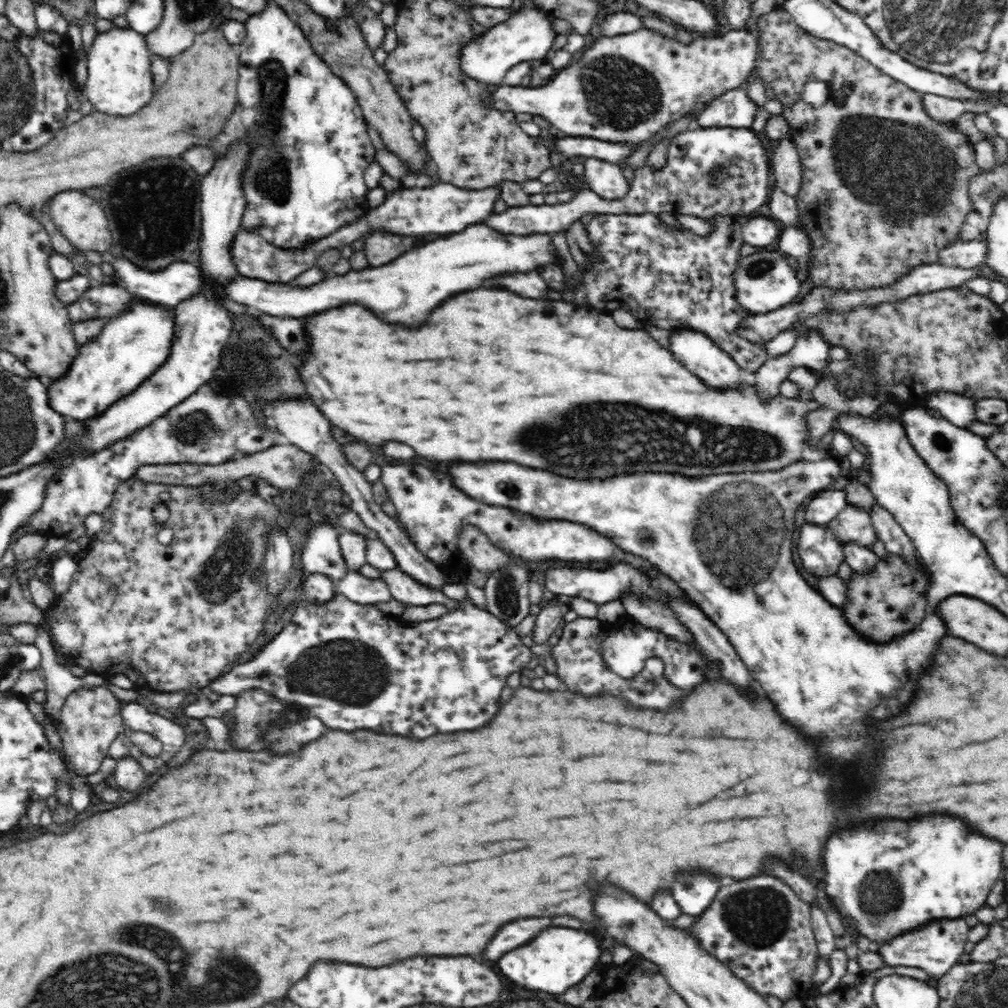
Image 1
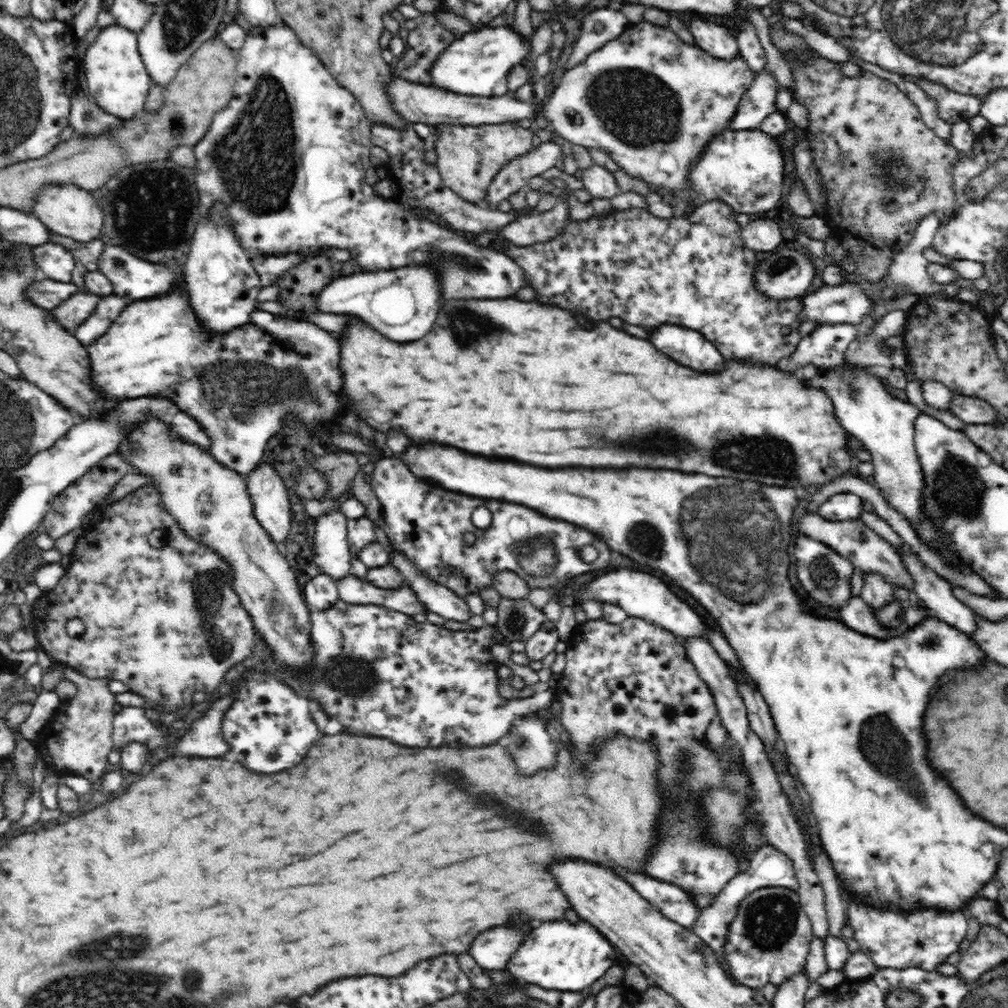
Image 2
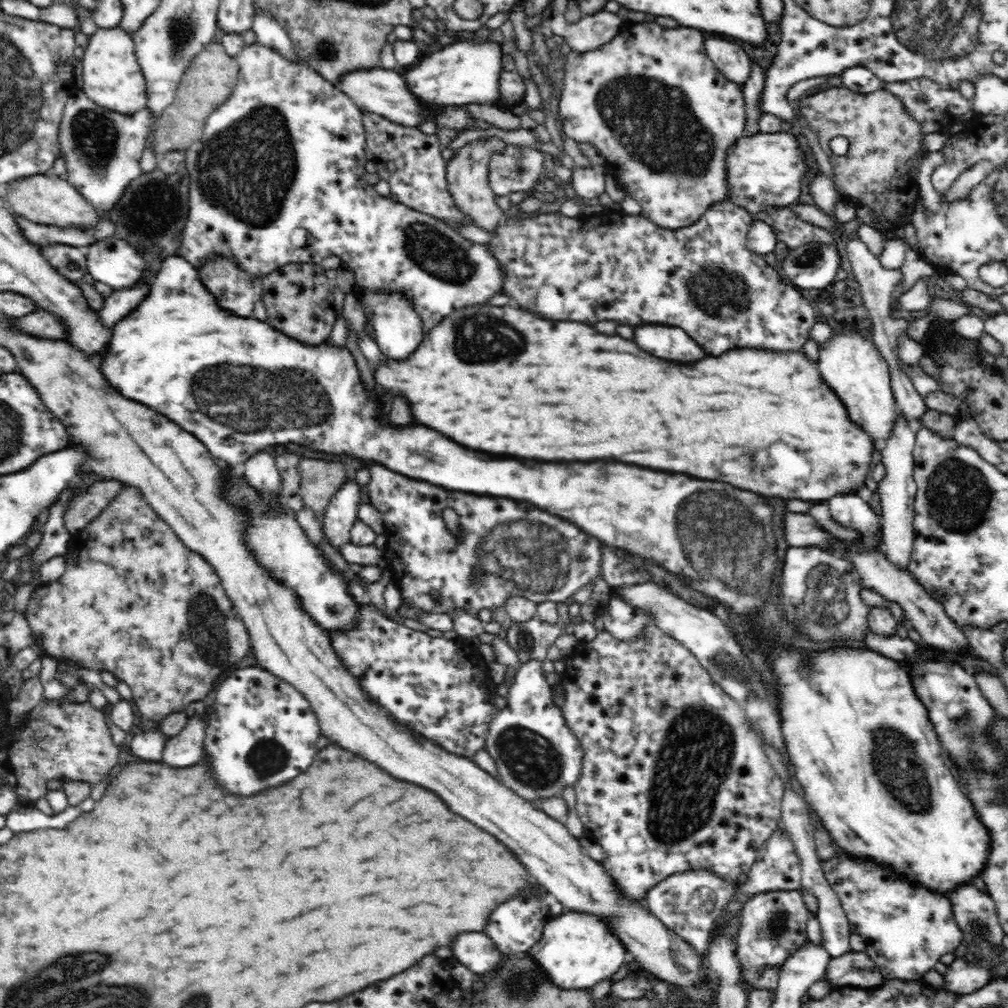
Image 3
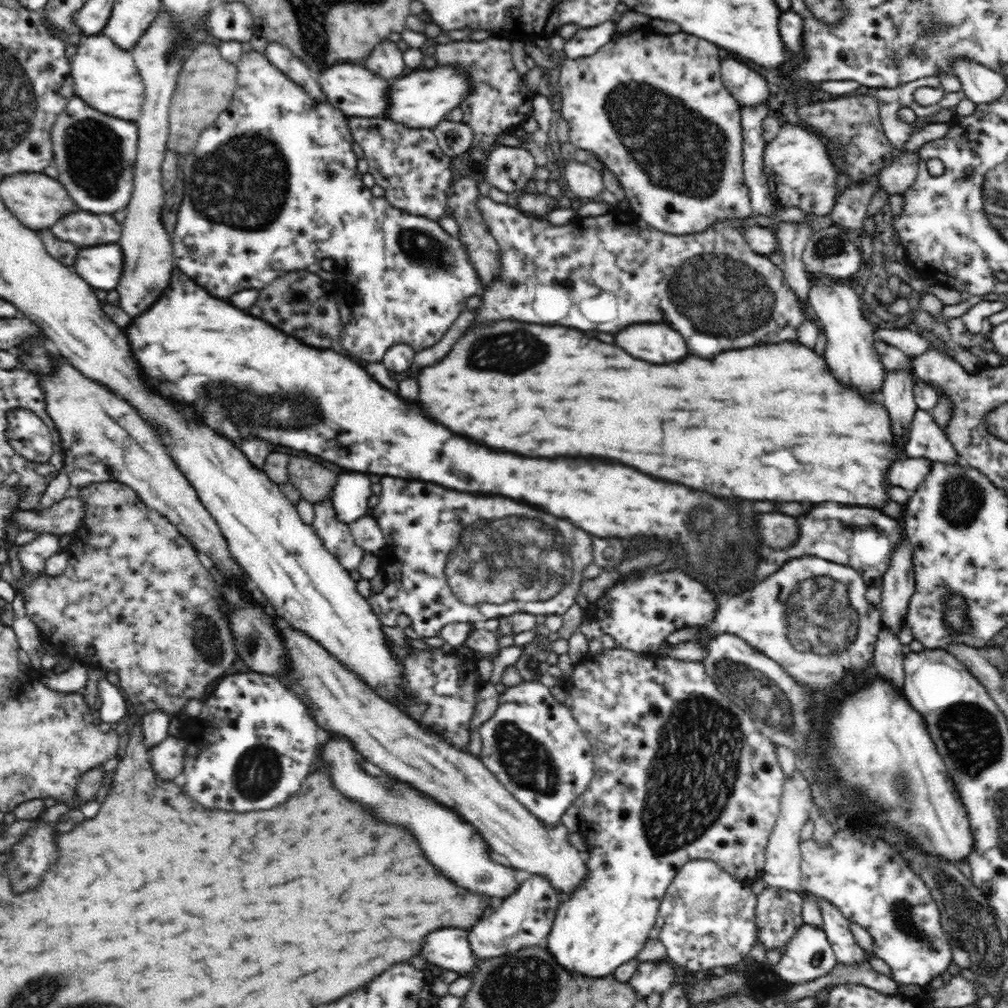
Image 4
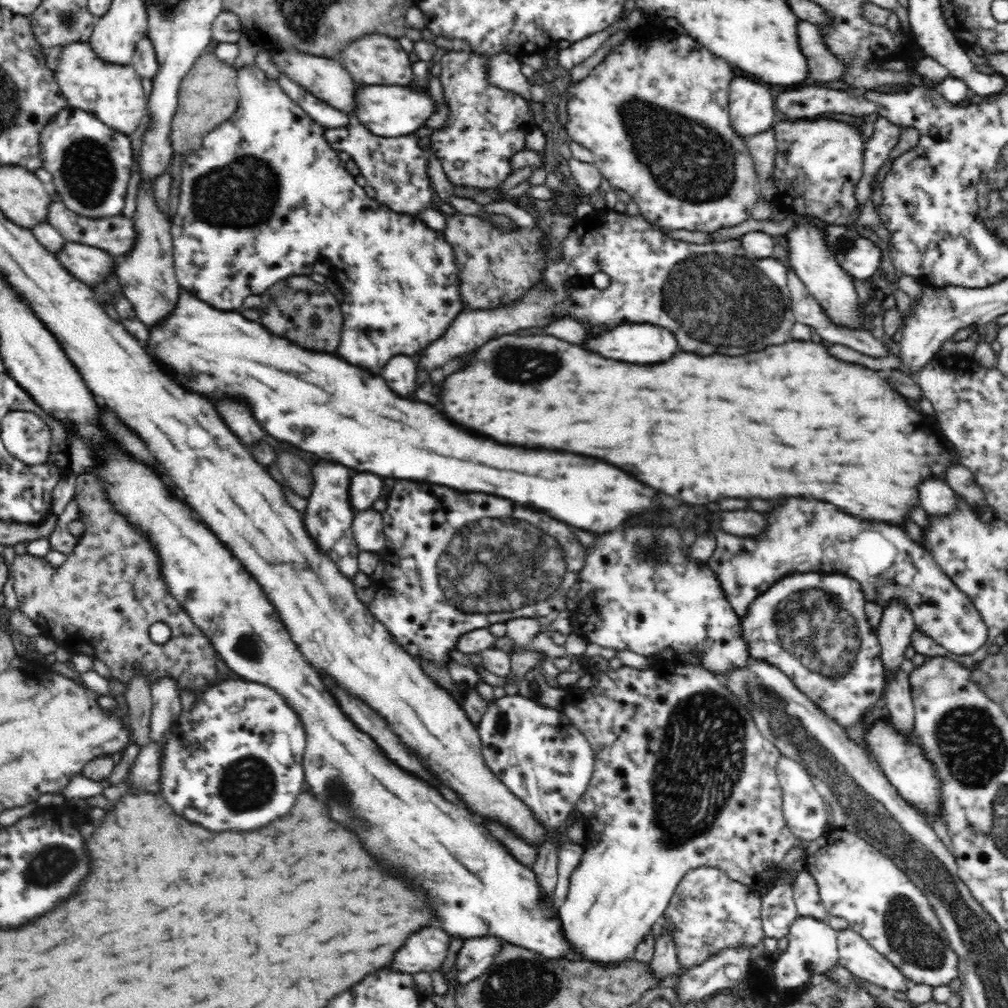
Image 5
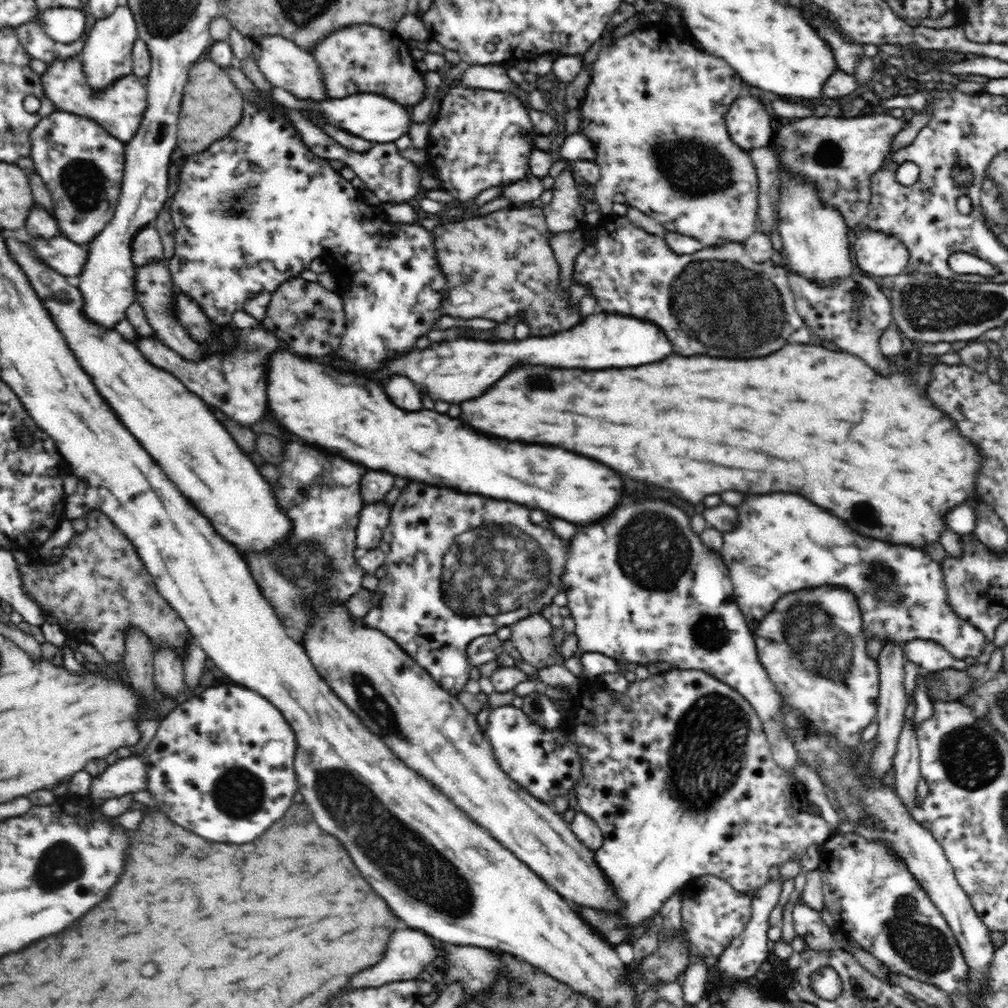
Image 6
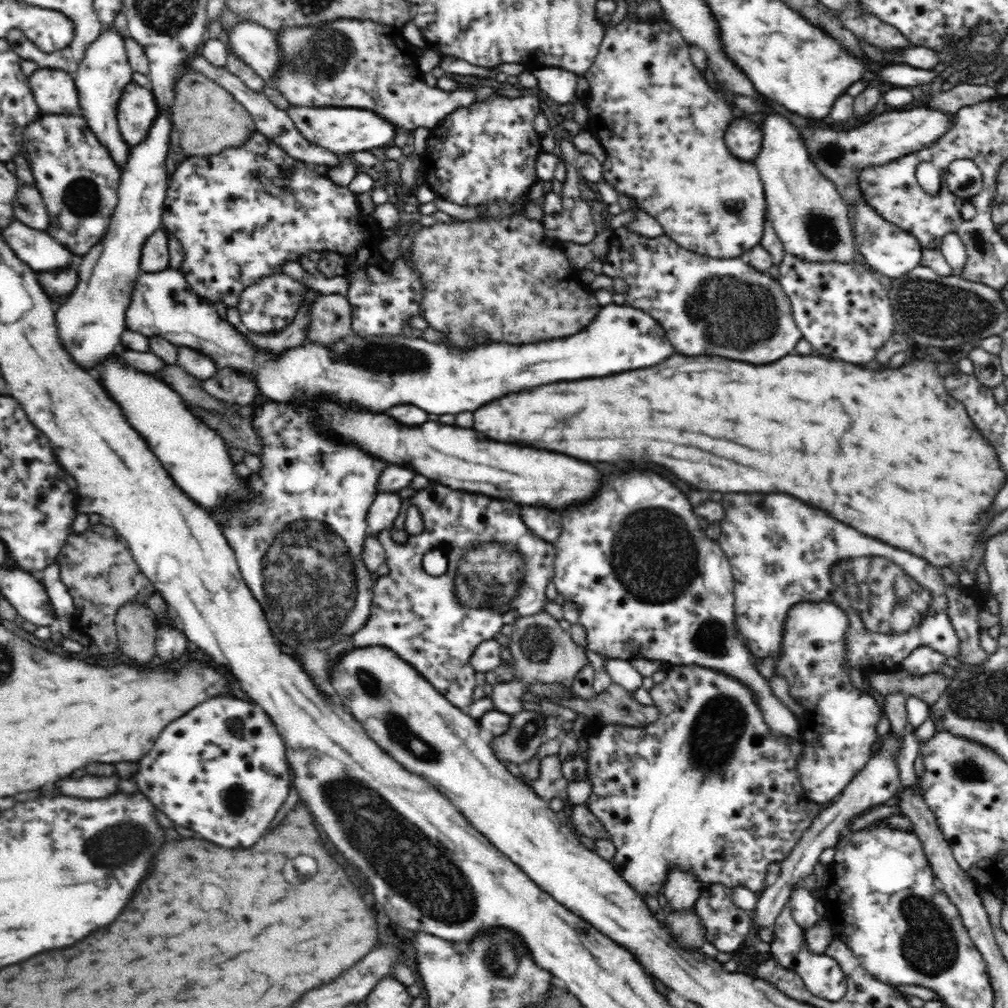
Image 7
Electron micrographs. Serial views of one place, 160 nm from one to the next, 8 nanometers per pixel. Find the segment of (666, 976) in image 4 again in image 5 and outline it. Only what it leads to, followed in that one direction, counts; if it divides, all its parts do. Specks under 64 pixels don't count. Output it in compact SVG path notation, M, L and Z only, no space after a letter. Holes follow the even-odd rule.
M664 927L658 939L655 940L654 954L648 963L654 978L663 980L669 974L680 973L682 967L677 959L676 945L668 927Z

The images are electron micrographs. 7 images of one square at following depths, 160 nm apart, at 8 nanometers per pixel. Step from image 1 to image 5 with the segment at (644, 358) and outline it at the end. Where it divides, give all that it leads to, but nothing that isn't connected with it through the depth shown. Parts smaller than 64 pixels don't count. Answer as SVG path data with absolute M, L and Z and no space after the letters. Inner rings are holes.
M500 336L496 340L486 342L478 352L474 364L450 374L444 384L444 392L440 396L444 414L458 422L460 426L468 426L468 430L490 436L502 444L526 446L526 448L552 448L578 452L584 456L602 458L630 474L634 474L640 482L646 482L652 488L662 490L664 494L688 502L688 504L706 504L718 498L778 498L778 496L804 496L816 498L822 502L830 502L846 514L858 514L858 518L866 518L868 522L894 522L903 527L910 518L912 508L918 506L918 484L926 478L935 476L944 480L946 468L950 464L960 463L958 453L952 443L944 436L943 430L935 418L929 418L916 405L890 388L887 379L882 379L878 371L847 362L828 353L828 349L816 341L799 341L791 339L782 346L770 346L766 352L754 352L746 356L696 356L690 352L678 352L674 358L652 364L652 366L636 366L616 360L606 360L598 354L586 352L576 344L568 344L554 336Z

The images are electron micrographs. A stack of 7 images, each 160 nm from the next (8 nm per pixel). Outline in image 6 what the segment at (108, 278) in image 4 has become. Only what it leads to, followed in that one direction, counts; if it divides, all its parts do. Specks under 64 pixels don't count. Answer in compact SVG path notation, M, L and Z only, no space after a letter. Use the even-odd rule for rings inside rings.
M30 238L30 246L36 252L37 258L48 264L58 274L66 277L79 277L86 265L87 250L82 244L70 242L68 238L54 238L54 240L42 240L42 238Z

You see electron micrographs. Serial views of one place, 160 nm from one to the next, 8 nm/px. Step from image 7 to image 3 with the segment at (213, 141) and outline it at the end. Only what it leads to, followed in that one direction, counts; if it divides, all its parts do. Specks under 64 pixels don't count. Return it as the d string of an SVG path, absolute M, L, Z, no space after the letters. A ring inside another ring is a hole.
M218 42L206 45L191 61L178 84L174 102L162 110L151 132L149 144L157 155L171 150L184 151L203 135L206 119L232 94L238 82L239 65L237 58L226 54L225 48Z

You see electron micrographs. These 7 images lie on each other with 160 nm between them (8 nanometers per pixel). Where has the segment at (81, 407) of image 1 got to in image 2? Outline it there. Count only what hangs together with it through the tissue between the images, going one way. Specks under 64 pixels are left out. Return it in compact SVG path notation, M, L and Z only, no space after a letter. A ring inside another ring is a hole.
M178 286L160 294L160 298L130 302L106 334L87 348L91 384L96 385L105 400L120 402L144 395L164 395L166 399L174 400L178 411L192 414L208 431L212 438L209 452L213 457L244 478L260 462L268 440L284 426L284 416L294 414L310 432L314 432L316 426L328 426L342 416L342 398L338 398L342 378L338 378L338 366L334 366L334 380L316 378L316 372L306 370L308 366L320 366L318 358L310 362L310 358L280 344L252 324L234 328L232 332L212 334L200 326L188 298L185 286Z

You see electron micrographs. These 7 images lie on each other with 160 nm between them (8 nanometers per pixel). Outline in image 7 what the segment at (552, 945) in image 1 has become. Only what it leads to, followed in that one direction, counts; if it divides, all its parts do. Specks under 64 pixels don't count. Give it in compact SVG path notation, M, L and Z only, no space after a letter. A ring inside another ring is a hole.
M669 665L665 680L654 684L649 694L659 712L656 722L640 728L610 724L602 726L588 738L588 774L592 778L592 794L589 795L587 809L600 821L616 846L616 856L610 860L610 864L623 880L628 880L627 885L642 896L656 896L674 869L684 869L687 874L694 874L703 884L722 884L732 890L744 887L754 893L764 890L764 876L767 876L768 864L786 860L813 822L808 820L810 816L806 812L806 806L810 800L805 795L798 777L797 758L790 750L790 743L786 737L774 737L774 733L770 733L766 721L762 718L762 709L758 709L755 704L754 693L742 682L717 670L698 665Z

